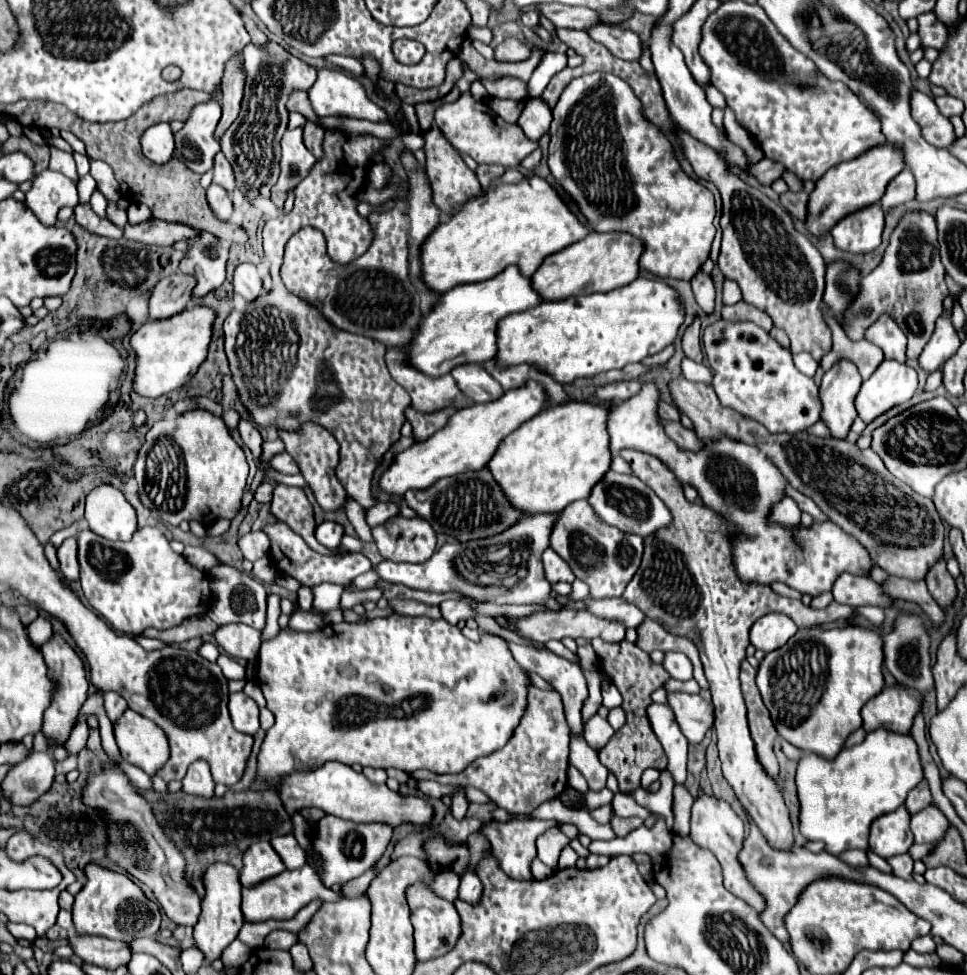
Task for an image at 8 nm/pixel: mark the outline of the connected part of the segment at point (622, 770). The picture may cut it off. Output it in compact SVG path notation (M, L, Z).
M594 639L592 647L596 649L596 653L602 661L600 669L612 677L614 685L622 693L622 697L624 697L622 709L626 713L624 727L620 727L612 735L612 739L606 743L606 747L602 747L598 751L598 759L618 779L618 787L622 789L622 793L632 793L634 789L640 787L640 777L648 767L656 767L660 771L666 769L668 759L662 749L662 743L658 741L658 737L654 735L652 727L650 727L646 707L650 705L650 693L656 691L658 687L662 687L664 681L670 679L670 675L666 671L662 671L660 665L652 663L648 653L644 653L642 649L638 649L634 643L630 643L626 639L622 643L606 643L602 639Z

